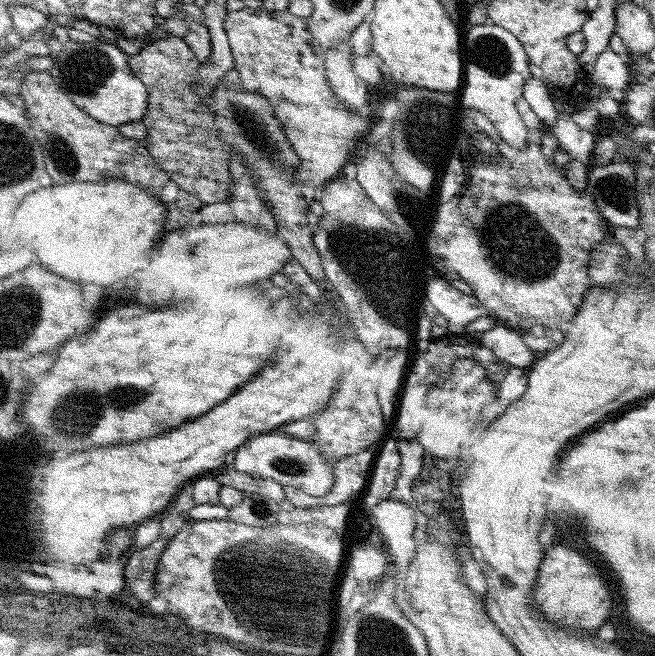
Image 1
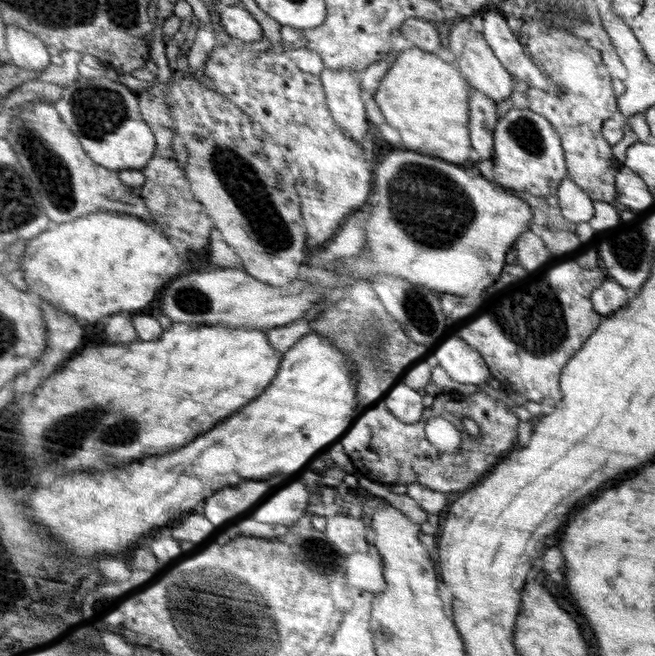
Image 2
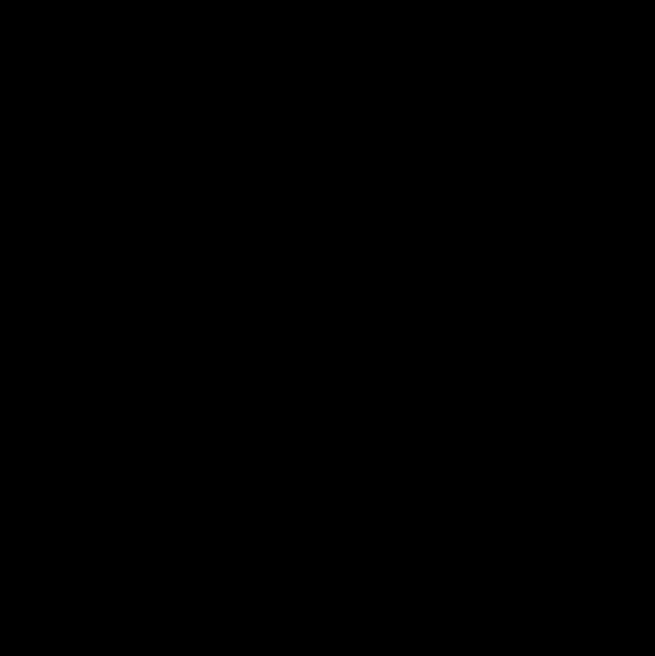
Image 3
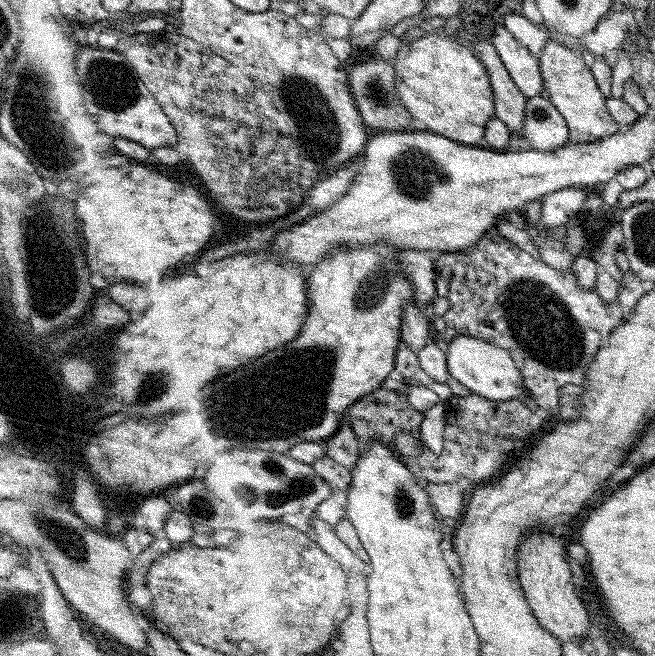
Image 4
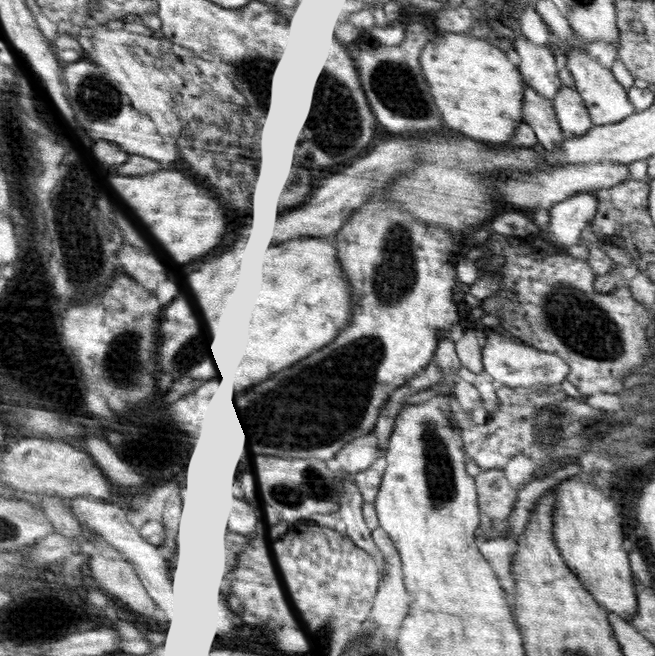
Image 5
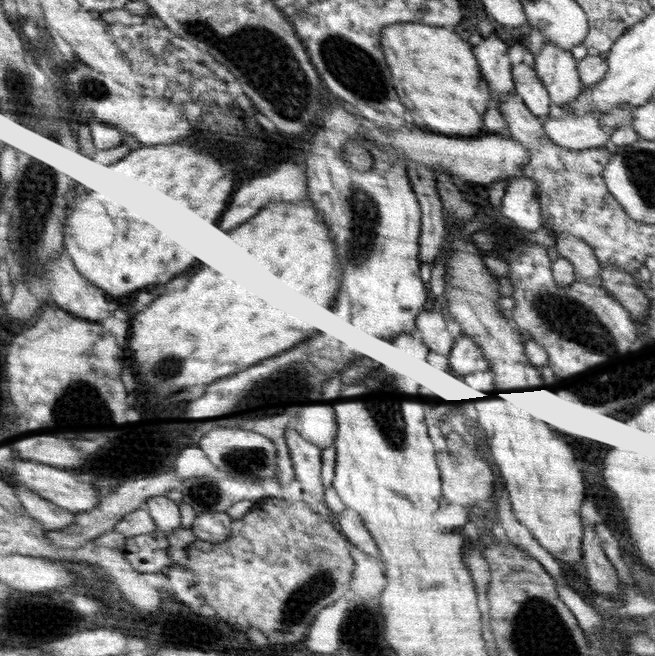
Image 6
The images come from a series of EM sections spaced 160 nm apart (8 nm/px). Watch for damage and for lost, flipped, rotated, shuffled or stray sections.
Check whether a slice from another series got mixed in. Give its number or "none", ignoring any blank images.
none

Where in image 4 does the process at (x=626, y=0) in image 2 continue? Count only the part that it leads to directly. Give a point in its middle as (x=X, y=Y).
(x=569, y=6)

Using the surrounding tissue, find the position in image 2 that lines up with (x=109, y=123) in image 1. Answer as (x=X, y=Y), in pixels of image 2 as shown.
(x=112, y=171)

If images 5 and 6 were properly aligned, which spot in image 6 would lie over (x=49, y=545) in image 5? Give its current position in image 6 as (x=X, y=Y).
(x=16, y=551)

